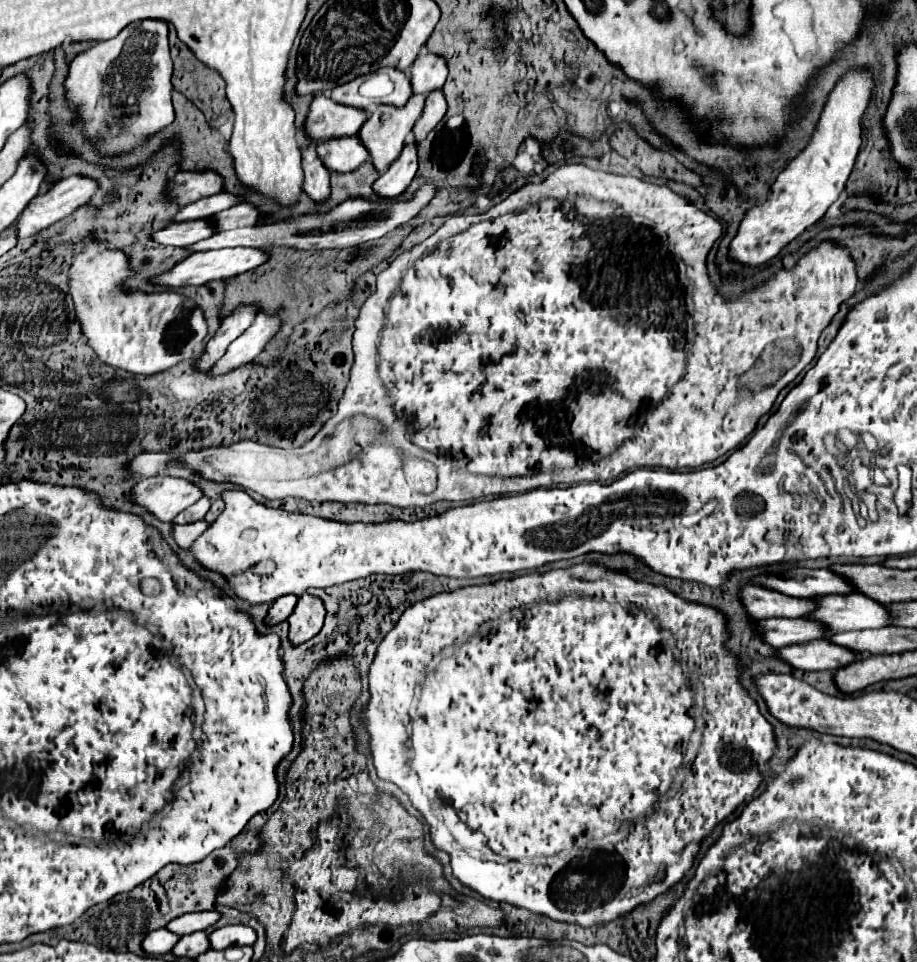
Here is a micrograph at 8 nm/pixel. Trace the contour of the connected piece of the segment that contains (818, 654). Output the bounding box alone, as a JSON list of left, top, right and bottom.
[775,640,857,672]

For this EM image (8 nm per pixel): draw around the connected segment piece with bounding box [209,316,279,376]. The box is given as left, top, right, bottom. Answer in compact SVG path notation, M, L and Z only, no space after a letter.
M257 316L255 322L227 348L225 356L209 370L209 374L219 376L219 374L235 370L241 364L251 362L263 350L263 346L271 340L277 326L279 326L277 316L269 316L269 318Z

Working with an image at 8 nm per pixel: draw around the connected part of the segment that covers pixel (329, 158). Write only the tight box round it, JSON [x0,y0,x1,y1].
[317,136,369,174]

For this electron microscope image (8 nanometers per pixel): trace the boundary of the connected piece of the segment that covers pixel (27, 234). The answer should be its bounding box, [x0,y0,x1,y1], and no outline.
[15,176,99,240]

